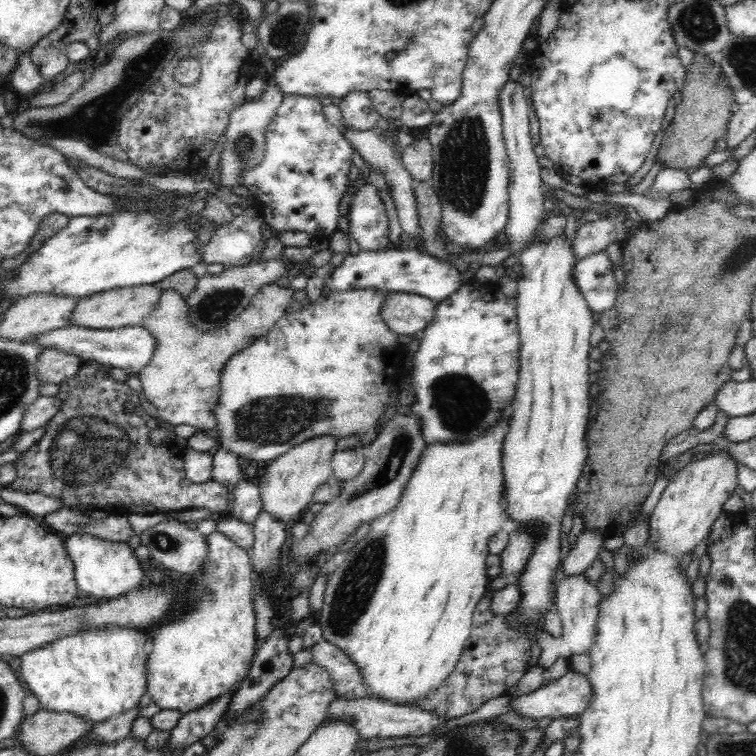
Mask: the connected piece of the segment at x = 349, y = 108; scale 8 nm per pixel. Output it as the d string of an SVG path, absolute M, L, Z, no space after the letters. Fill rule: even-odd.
M366 92L348 93L347 96L342 97L338 107L342 113L341 121L347 130L368 130L376 126L381 118Z

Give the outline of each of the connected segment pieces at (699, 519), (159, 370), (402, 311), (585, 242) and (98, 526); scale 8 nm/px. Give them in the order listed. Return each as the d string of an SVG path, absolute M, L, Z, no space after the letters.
M714 450L712 454L682 467L669 480L649 518L648 541L660 551L680 551L682 556L700 544L722 514L726 500L735 494L739 484L736 462L727 450Z
M265 284L238 318L214 332L201 332L190 320L187 300L176 289L163 290L154 311L141 323L156 339L156 350L150 363L138 374L144 387L142 397L154 405L158 418L171 428L180 424L190 424L203 432L216 428L218 419L214 410L218 406L220 378L226 362L274 328L287 314L293 294L292 287Z
M392 292L384 300L381 316L398 335L416 335L434 321L436 302L418 294Z
M608 219L586 221L579 226L576 232L574 245L574 257L576 260L586 255L605 250L608 244L616 242L616 227Z
M110 514L103 519L94 519L91 523L84 525L79 532L96 538L125 543L128 543L133 535L128 516Z

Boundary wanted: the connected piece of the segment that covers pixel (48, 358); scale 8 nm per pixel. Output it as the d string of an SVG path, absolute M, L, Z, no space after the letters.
M46 348L38 357L37 372L41 378L41 384L54 383L65 384L76 377L83 366L83 360L66 352Z

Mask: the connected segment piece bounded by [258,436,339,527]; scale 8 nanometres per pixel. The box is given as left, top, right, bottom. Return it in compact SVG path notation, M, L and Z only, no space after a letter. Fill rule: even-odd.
M330 436L317 437L294 446L283 456L273 460L258 484L263 510L288 527L300 522L313 500L315 490L333 474L331 462L338 441Z

